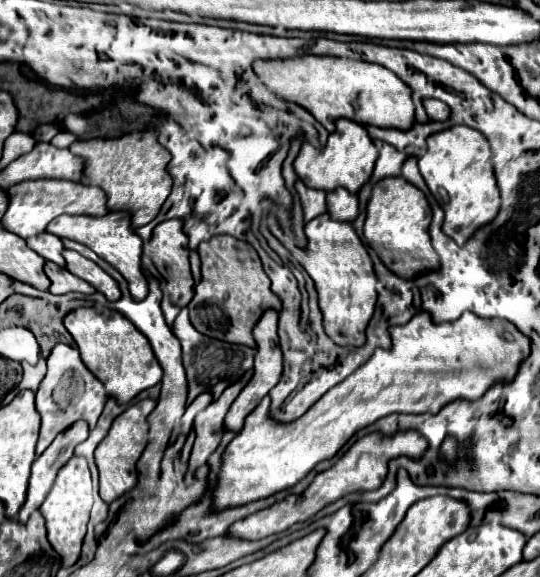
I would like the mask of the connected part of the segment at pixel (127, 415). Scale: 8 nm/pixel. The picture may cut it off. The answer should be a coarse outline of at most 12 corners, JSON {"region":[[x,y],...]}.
{"region":[[154,398],[126,408],[96,452],[100,498],[136,484]]}

